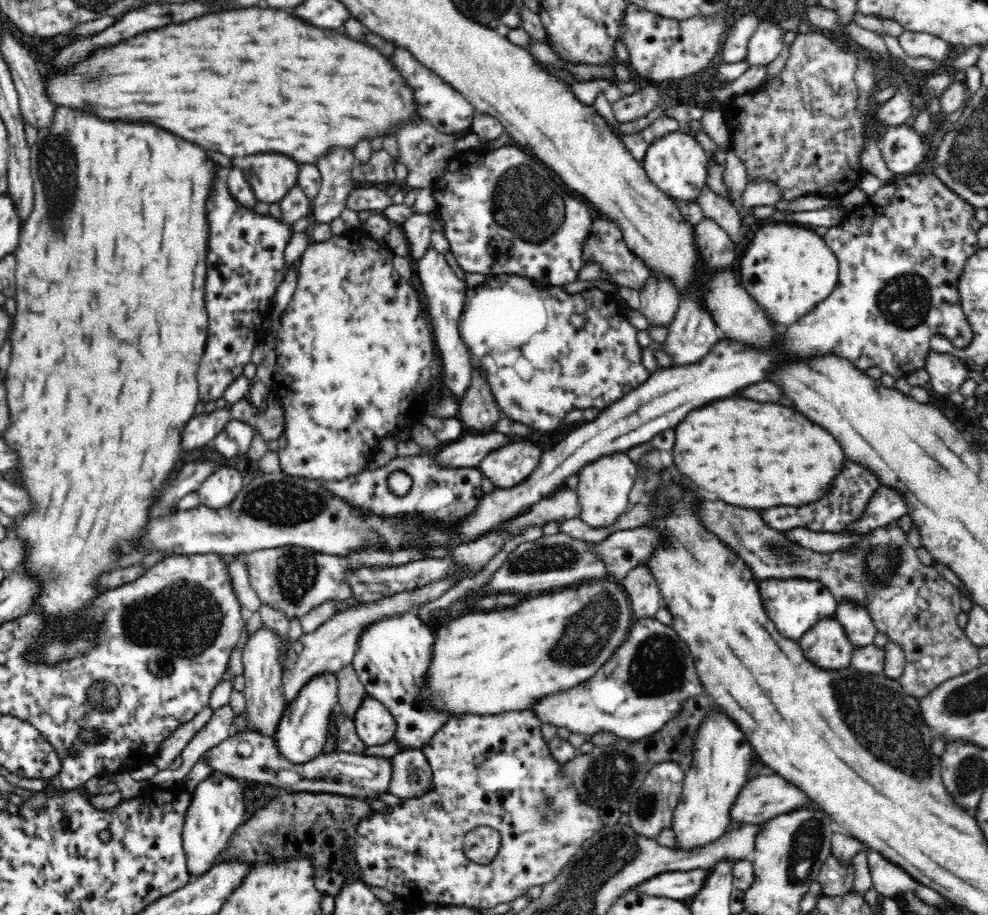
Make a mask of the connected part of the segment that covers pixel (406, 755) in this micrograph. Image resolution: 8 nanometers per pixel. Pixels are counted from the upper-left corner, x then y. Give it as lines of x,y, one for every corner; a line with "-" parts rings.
421,749
404,750
391,758
392,778
387,792
399,799
417,798
430,790
432,769

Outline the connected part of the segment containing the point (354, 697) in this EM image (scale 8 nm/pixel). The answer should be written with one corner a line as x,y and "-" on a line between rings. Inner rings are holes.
352,664
341,668
336,675
338,679
337,708
353,721
355,712
361,707
360,703
366,697
367,692

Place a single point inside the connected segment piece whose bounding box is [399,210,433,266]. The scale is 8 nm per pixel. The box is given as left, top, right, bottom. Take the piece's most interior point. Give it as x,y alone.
418,227

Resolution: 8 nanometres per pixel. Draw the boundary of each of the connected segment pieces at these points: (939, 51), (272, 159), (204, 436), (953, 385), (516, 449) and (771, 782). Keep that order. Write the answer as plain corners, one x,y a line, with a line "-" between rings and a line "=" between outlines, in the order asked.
902,31
898,36
899,45
907,56
928,56
939,61
946,62
953,49
950,44
944,42
942,38
930,36
928,33
915,33
=
253,154
232,162
245,174
257,200
280,202
297,184
298,163
284,154
=
216,408
211,412
195,415
182,429
181,447
183,450
204,448
223,432
226,424
232,419
232,413
224,408
=
930,350
924,368
930,377
930,386
941,395
948,395
960,389
962,383
970,378
970,370
954,356
=
508,442
490,452
479,464
483,476
498,488
512,488
532,474
542,458
540,447
532,442
=
776,774
770,776
758,775
752,776
746,782
746,786
742,787
742,790
738,792
738,797
734,800
729,816
731,822
740,822
742,826
745,824
756,826
763,825
780,814
790,813
801,807
808,807
808,809
819,808
810,799
807,799
806,795
798,787
784,780
784,778

